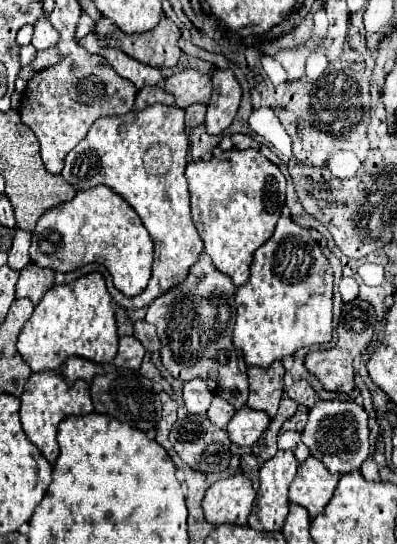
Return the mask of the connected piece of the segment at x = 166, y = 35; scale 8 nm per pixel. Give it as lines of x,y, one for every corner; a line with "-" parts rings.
101,17
99,21
95,21
93,35
99,37
99,45
101,45
101,47
121,49
121,51
127,53
129,57
133,57
133,59
137,59
139,63
149,65
149,67
159,67
159,69
163,69
163,67
175,67
175,65
179,63
179,57
181,57
181,49
179,49
179,45
177,45
177,41
179,41
179,37
181,37
181,31
179,31
179,27
177,27
171,19
167,19
167,17
163,17
163,19
159,21
159,25
153,27
151,31
147,31
147,33
135,33
135,35
123,33
121,29
113,27
113,25
109,23
109,19

